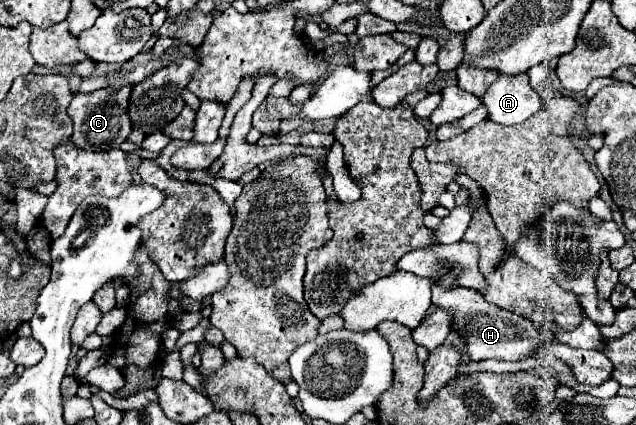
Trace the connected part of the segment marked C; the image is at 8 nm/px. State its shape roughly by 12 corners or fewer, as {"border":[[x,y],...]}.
{"border":[[132,84],[74,94],[72,142],[118,148],[132,132]]}

